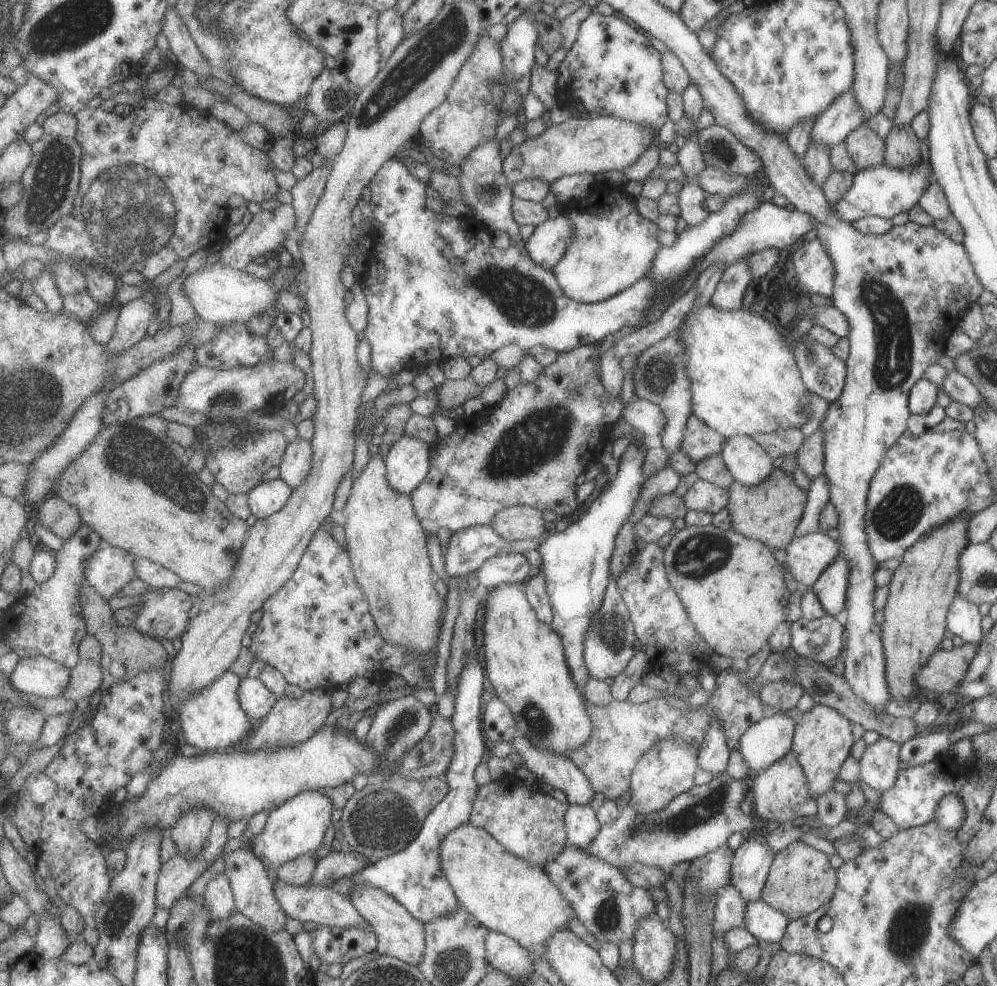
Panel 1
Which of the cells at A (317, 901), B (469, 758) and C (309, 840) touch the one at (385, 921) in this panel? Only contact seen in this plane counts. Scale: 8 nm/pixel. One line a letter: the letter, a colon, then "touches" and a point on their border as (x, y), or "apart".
A: touches (361, 913)
B: touches (393, 896)
C: apart

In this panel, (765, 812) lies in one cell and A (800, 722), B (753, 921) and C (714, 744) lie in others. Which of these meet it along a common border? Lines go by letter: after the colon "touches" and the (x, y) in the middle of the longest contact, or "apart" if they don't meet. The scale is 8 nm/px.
A: touches (803, 773)
B: apart
C: apart

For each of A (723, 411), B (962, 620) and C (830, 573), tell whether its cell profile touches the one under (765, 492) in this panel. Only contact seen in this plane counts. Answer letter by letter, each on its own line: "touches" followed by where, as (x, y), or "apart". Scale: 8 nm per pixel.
A: apart
B: apart
C: apart

